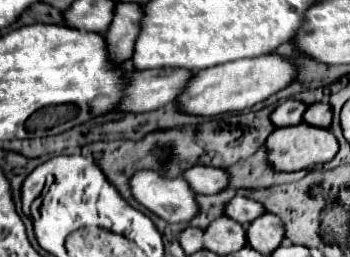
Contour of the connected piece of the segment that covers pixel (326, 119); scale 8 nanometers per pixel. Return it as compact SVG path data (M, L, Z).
M318 102L308 106L308 110L304 112L304 122L318 126L318 128L330 128L332 124L332 108L326 102Z

